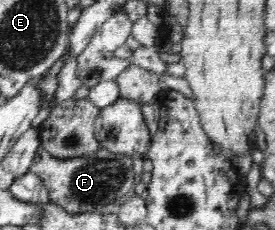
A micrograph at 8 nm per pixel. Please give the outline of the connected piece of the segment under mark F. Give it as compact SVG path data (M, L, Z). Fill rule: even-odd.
M42 146L30 154L30 170L37 174L48 191L49 202L66 209L70 213L88 213L91 209L110 204L133 191L133 157L113 153L111 150L98 149L76 158L60 159L52 157Z

